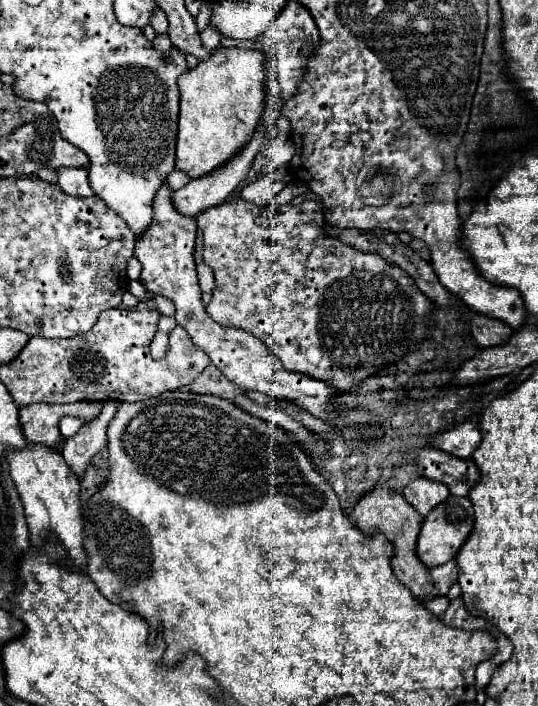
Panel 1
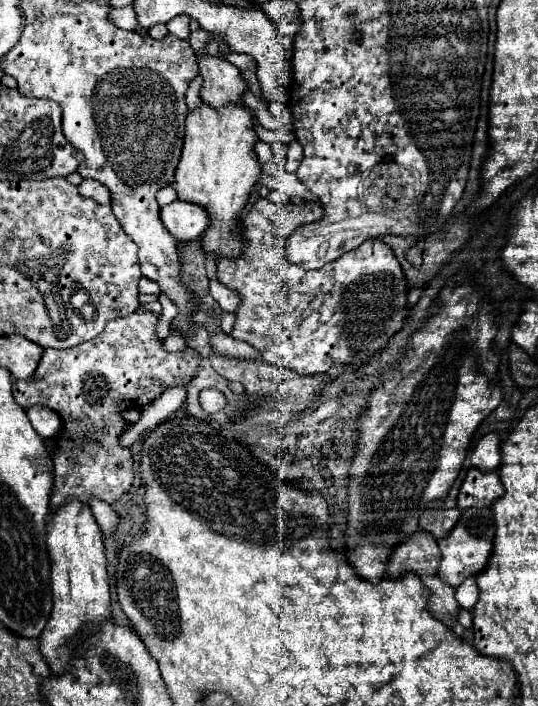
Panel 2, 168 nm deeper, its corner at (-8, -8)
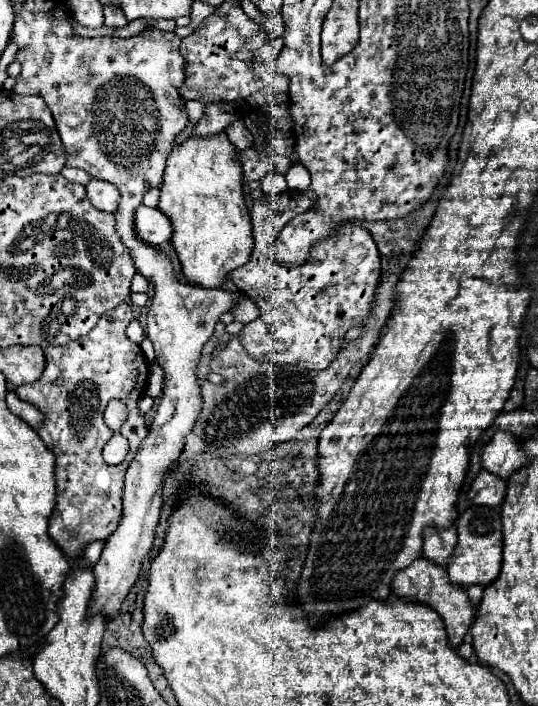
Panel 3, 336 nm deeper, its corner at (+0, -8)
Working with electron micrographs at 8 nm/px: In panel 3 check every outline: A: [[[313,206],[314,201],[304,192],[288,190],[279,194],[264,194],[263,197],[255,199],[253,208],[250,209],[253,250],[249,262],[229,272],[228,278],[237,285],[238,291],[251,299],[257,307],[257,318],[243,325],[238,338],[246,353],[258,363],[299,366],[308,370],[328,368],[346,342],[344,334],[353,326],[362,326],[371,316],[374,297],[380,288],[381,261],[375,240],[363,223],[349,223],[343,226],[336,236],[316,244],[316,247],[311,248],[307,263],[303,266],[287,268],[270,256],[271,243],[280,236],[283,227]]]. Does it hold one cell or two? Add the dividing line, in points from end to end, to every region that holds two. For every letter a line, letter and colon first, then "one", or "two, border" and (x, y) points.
A: one

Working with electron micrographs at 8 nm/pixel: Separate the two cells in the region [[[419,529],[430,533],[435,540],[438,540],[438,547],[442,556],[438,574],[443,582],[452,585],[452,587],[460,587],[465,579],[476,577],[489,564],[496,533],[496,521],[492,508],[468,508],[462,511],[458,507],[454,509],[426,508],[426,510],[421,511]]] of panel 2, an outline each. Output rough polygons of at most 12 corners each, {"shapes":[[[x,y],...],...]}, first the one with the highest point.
{"shapes":[[[457,508],[421,511],[419,529],[435,540],[448,537],[462,512]],[[468,508],[438,540],[439,577],[460,587],[493,553],[492,508]]]}

